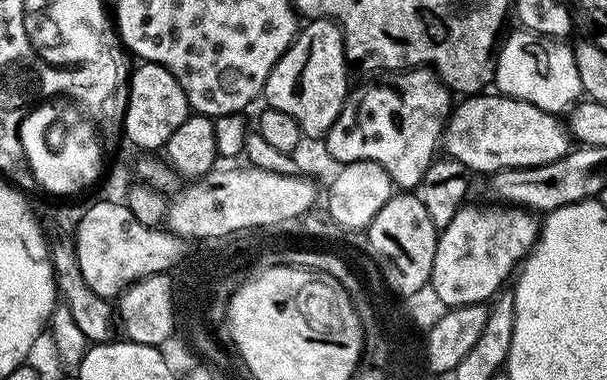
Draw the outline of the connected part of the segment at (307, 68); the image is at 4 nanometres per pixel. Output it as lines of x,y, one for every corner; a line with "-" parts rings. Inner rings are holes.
314,18
299,27
286,53
274,64
262,98
271,109
294,116
305,139
323,139
334,120
338,120
350,93
348,74
350,67
344,59
344,31
340,23
331,18

